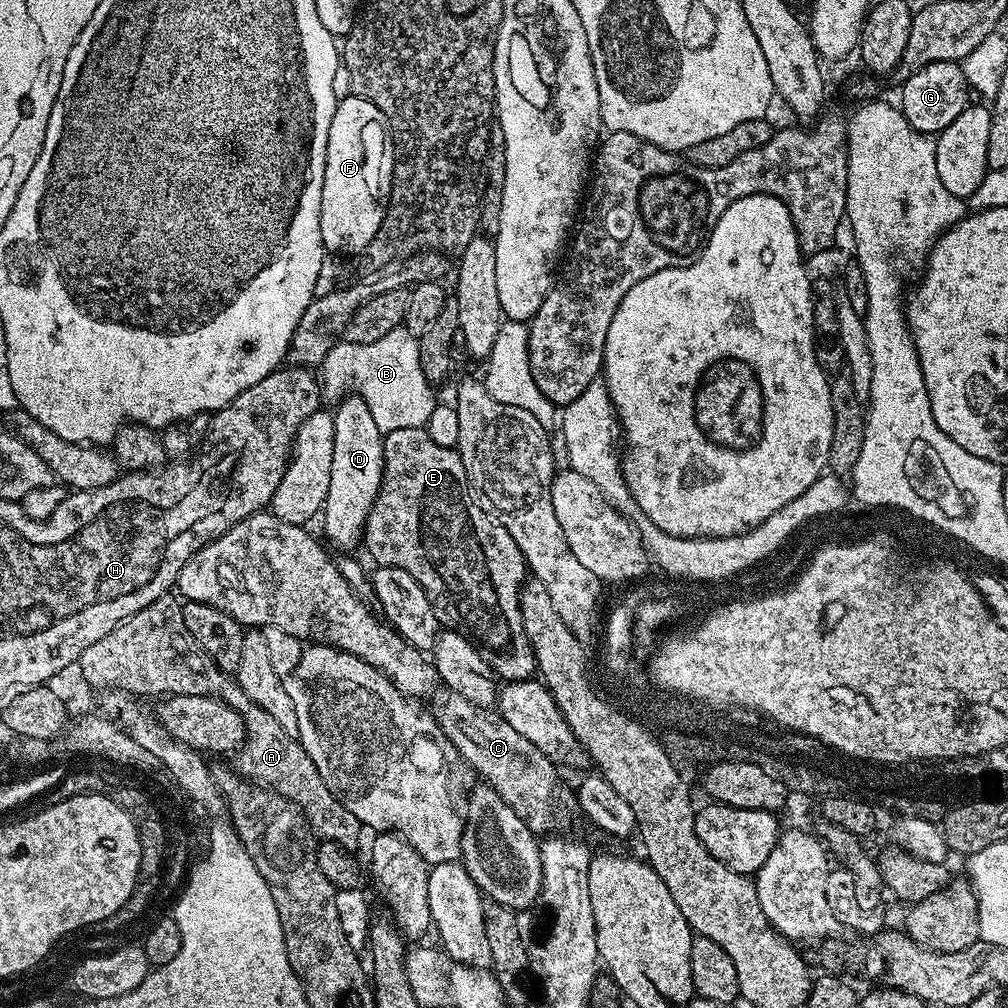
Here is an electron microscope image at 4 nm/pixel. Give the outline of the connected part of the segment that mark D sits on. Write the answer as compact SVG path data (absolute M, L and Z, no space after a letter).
M349 394L334 408L335 452L330 474L330 490L322 509L322 521L328 536L344 548L362 540L368 516L384 481L384 436L370 415L370 406L361 396Z

